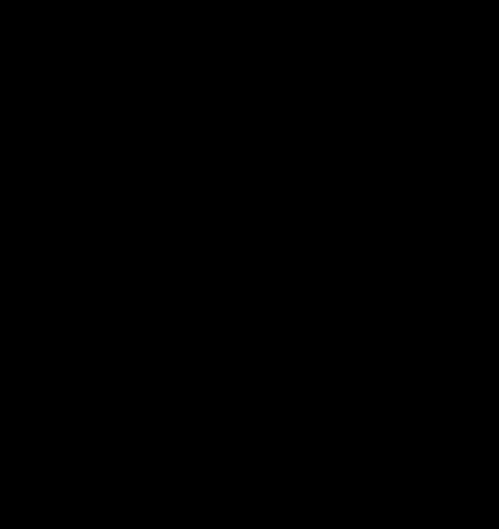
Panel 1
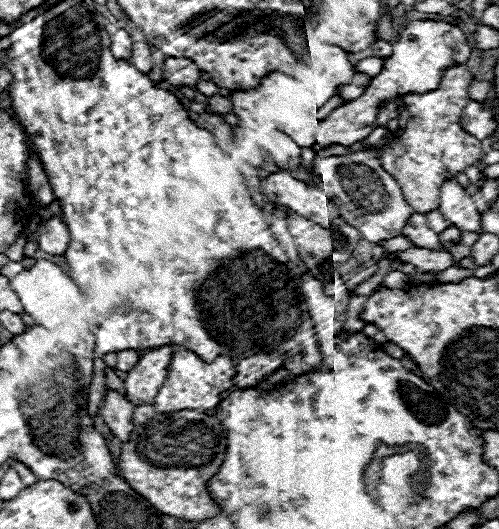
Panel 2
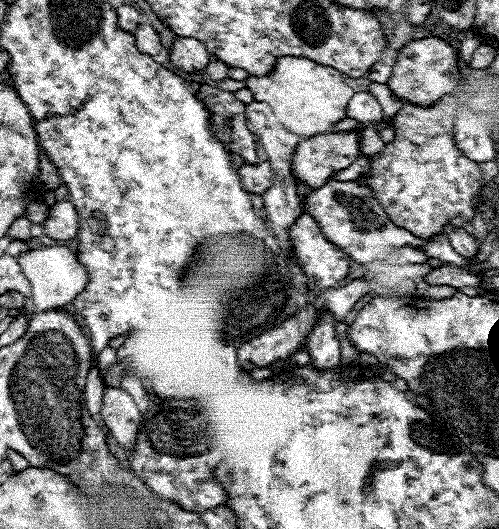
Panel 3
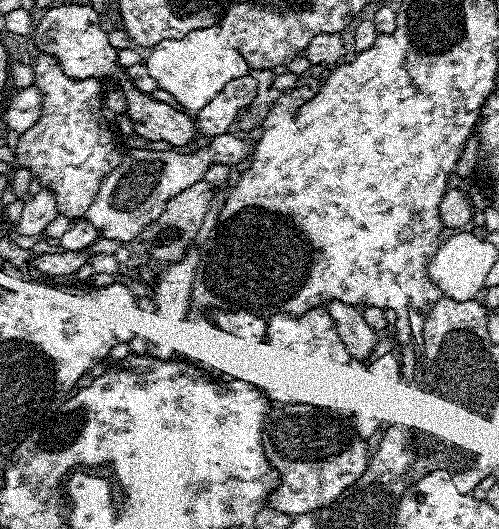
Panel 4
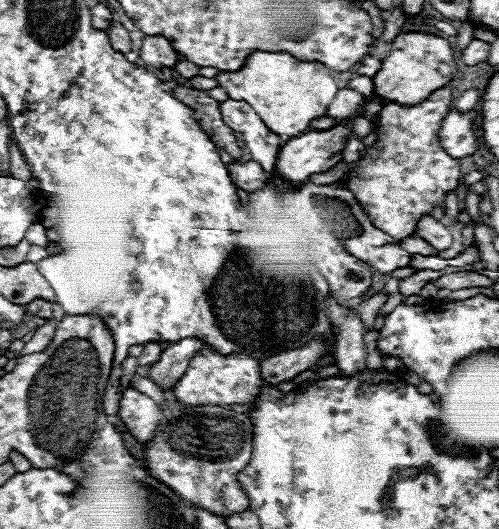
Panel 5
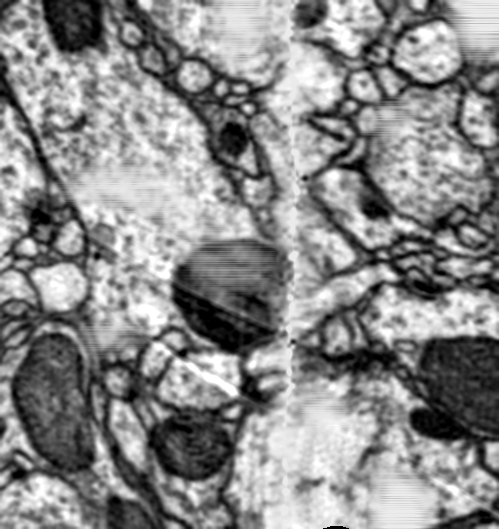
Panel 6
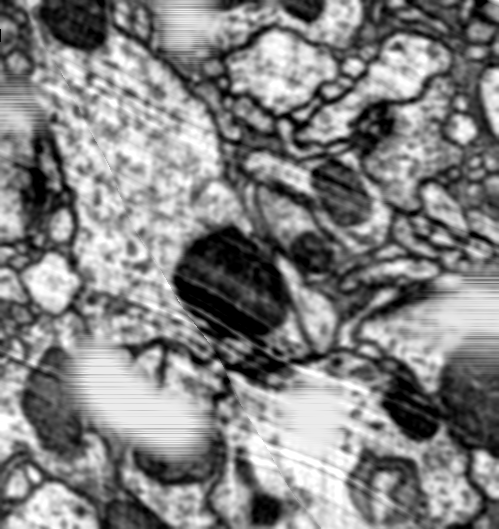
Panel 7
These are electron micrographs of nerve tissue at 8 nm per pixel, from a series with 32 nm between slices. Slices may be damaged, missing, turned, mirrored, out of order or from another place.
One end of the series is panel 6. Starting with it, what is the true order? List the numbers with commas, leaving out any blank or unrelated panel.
6, 3, 5, 4, 2, 7

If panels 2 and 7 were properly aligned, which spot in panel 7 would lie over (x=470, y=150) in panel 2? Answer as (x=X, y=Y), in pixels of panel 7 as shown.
(x=453, y=156)

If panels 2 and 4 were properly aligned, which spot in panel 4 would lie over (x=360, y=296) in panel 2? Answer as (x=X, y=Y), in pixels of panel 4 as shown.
(x=138, y=296)

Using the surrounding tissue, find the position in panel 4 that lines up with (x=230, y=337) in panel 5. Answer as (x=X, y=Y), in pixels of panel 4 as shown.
(x=292, y=295)

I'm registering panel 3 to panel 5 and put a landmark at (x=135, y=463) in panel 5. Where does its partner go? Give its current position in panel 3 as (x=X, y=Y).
(x=116, y=462)

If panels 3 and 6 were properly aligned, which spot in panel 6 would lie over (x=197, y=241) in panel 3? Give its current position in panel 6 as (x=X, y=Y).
(x=198, y=251)

